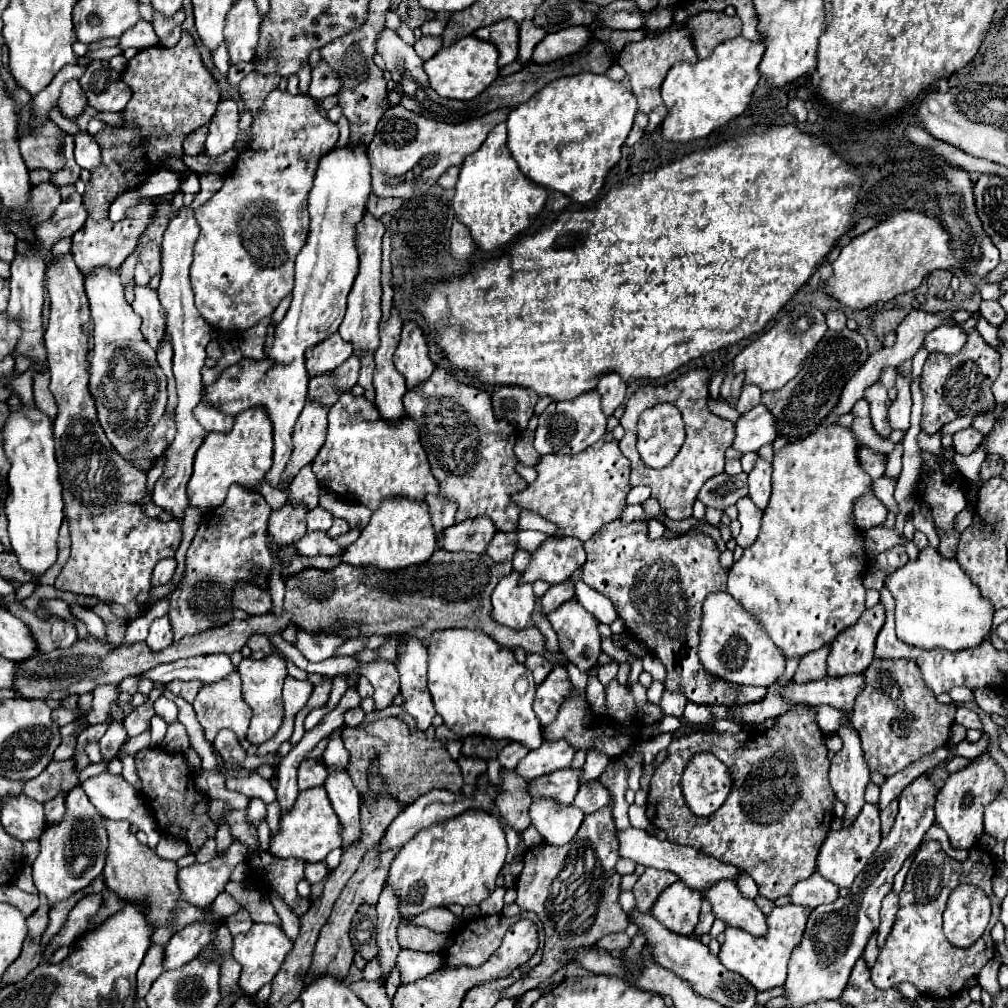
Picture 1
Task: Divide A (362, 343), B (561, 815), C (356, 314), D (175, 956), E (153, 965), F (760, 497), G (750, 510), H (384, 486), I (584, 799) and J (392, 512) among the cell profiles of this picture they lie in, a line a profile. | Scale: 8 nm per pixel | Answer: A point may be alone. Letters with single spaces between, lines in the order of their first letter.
A C
B
D
E
F
G
H
I
J

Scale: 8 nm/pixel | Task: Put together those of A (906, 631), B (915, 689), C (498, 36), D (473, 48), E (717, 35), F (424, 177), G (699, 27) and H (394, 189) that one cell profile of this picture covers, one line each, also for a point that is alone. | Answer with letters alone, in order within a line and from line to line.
A
B
C
D
E G
F H

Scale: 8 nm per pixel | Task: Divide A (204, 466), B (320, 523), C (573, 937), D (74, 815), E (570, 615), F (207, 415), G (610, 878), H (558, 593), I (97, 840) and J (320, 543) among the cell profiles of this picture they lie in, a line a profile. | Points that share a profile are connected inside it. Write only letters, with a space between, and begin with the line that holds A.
A
B
C G
D I
E
F
H
J

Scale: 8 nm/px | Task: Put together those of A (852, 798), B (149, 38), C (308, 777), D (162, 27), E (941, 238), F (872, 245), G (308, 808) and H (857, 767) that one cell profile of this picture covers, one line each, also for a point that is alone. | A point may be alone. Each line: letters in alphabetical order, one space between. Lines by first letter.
A H
B
C
D
E F
G

